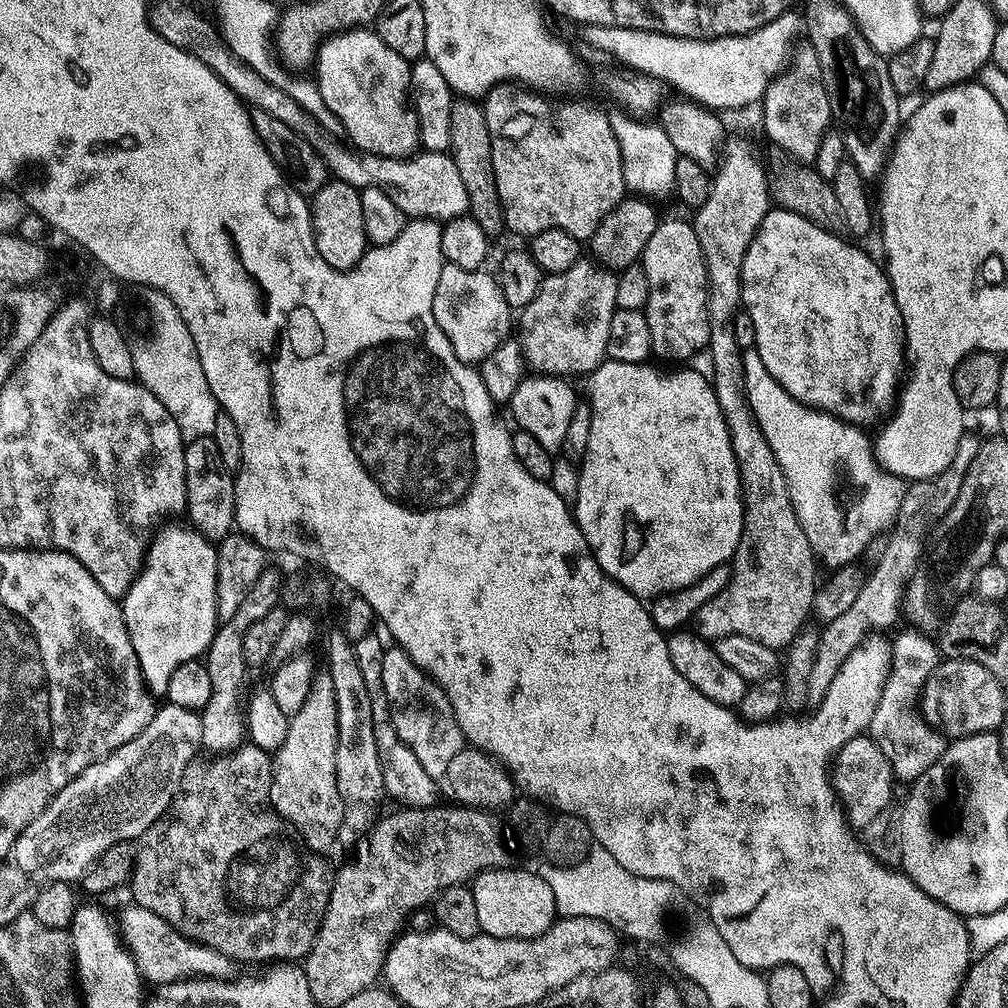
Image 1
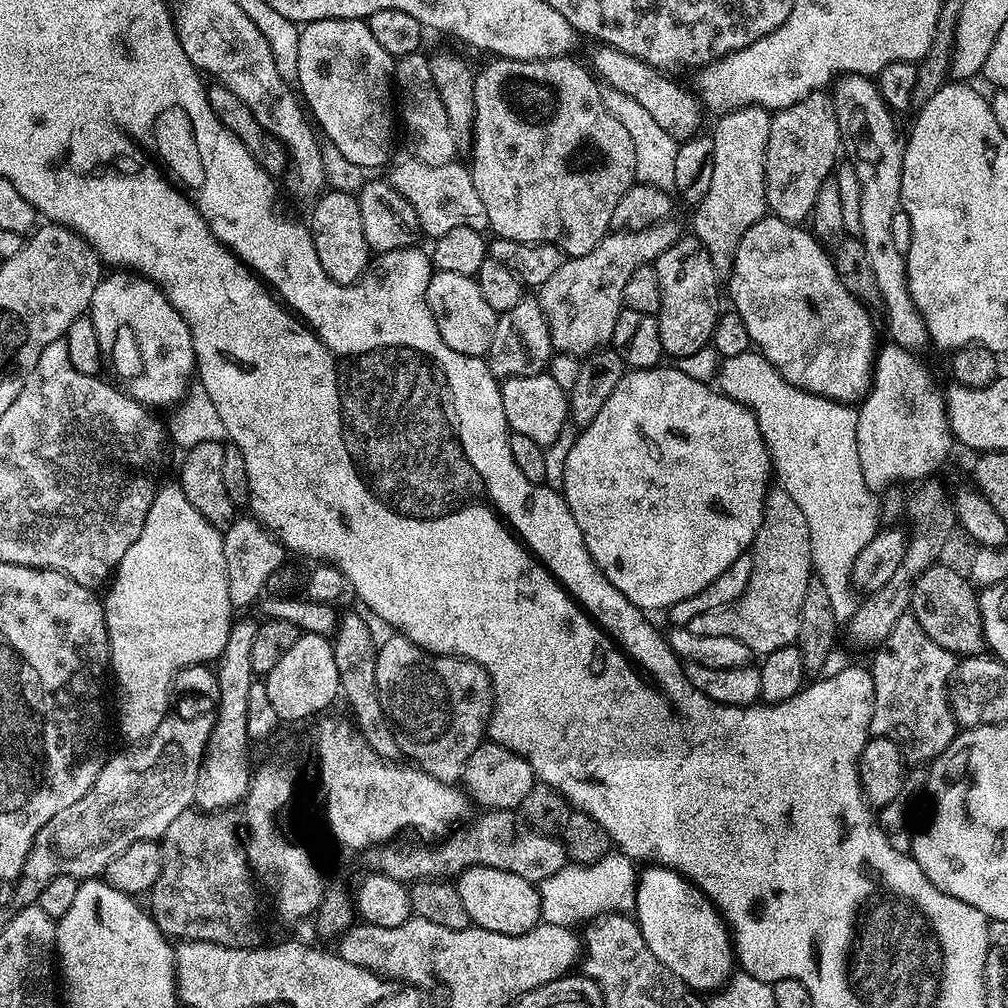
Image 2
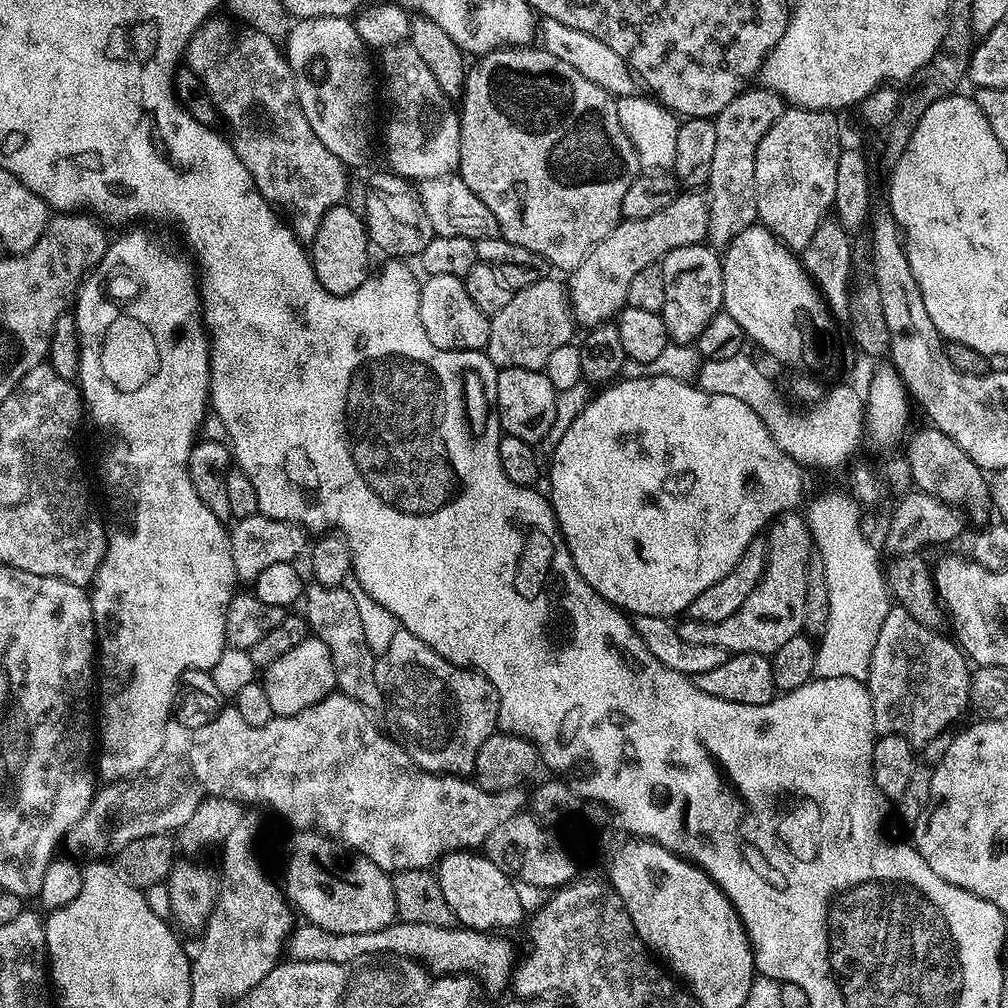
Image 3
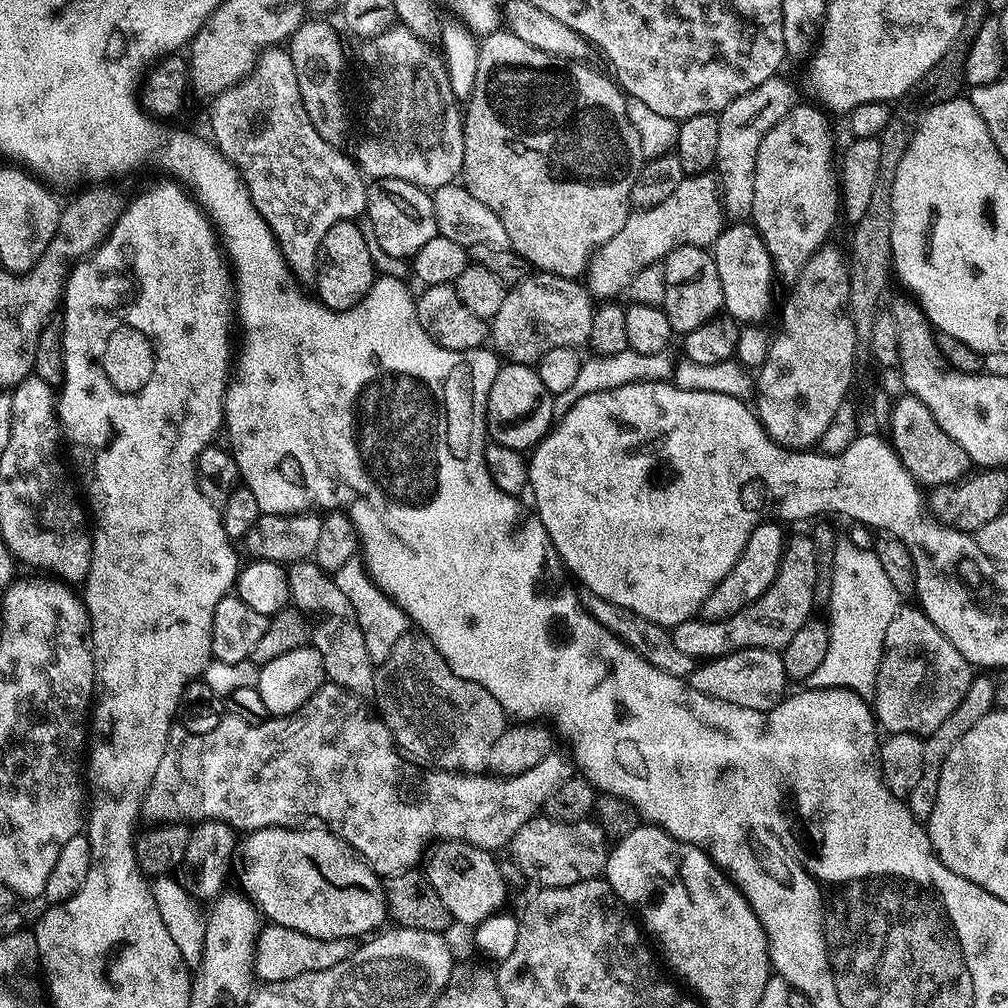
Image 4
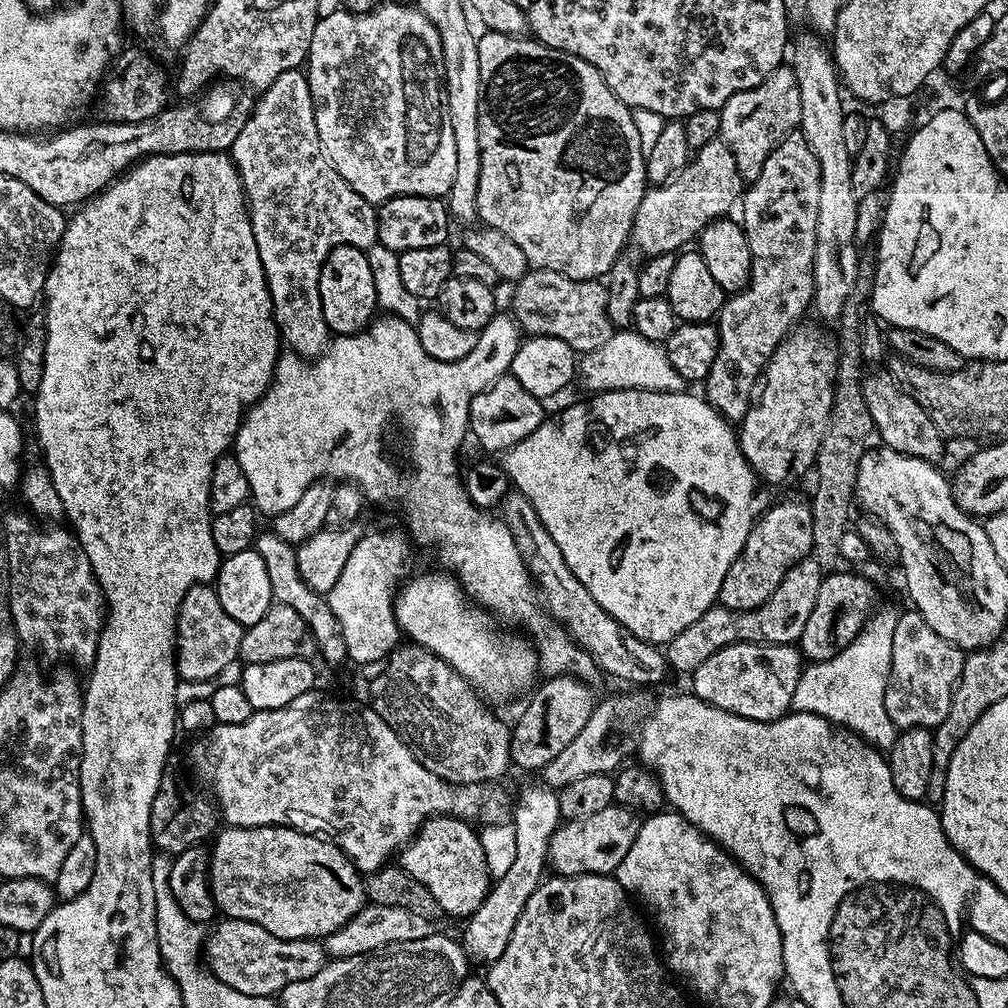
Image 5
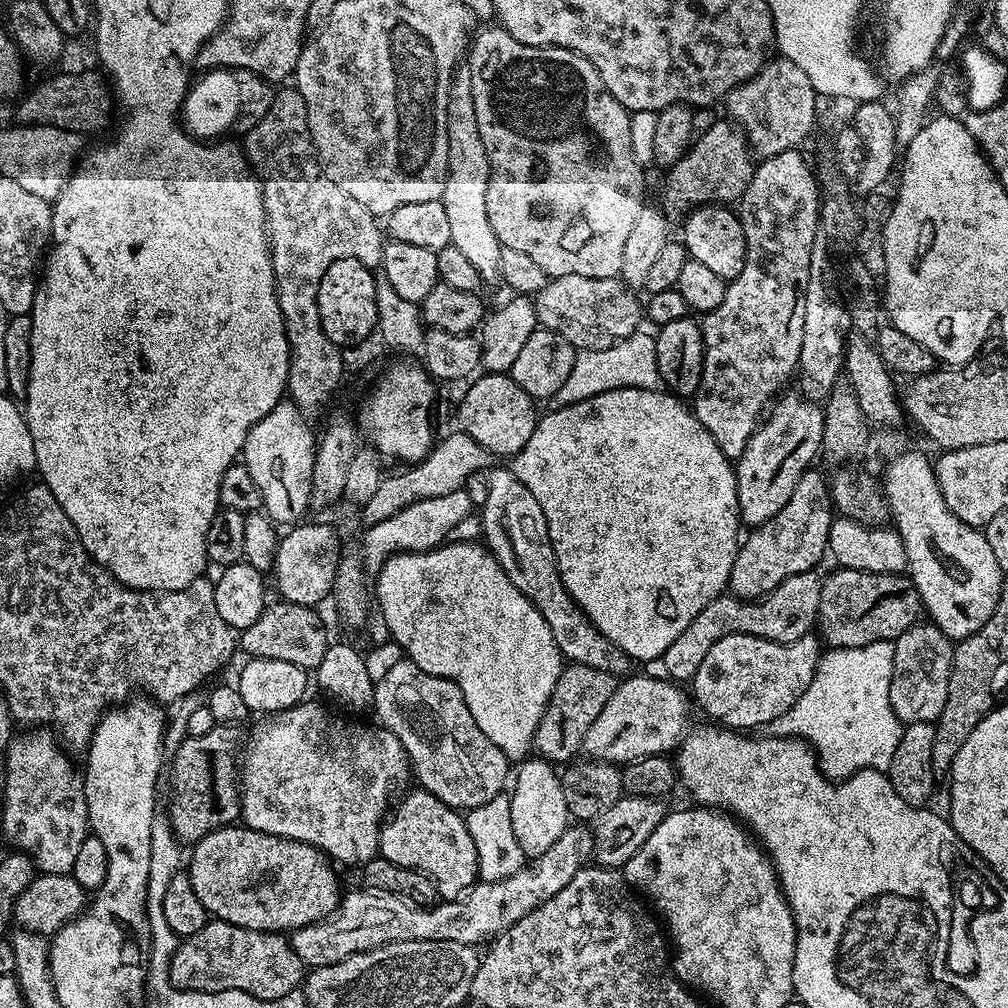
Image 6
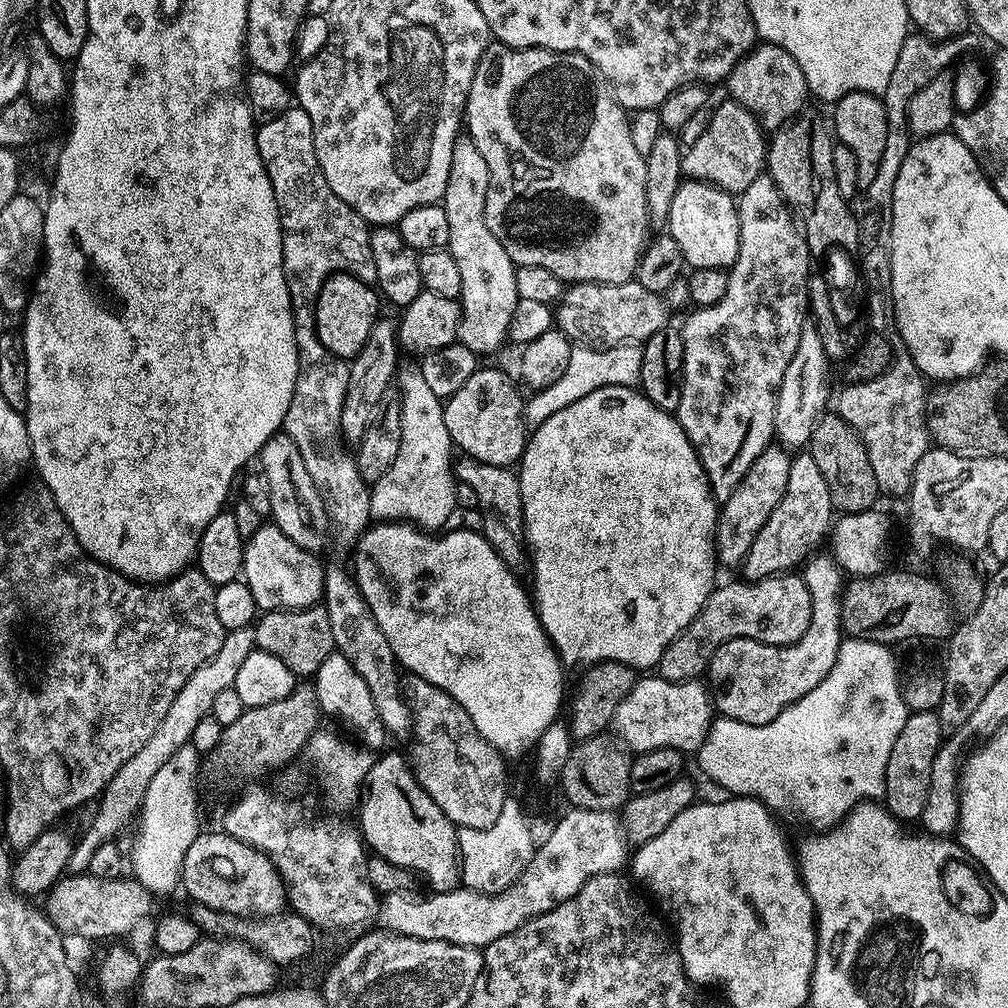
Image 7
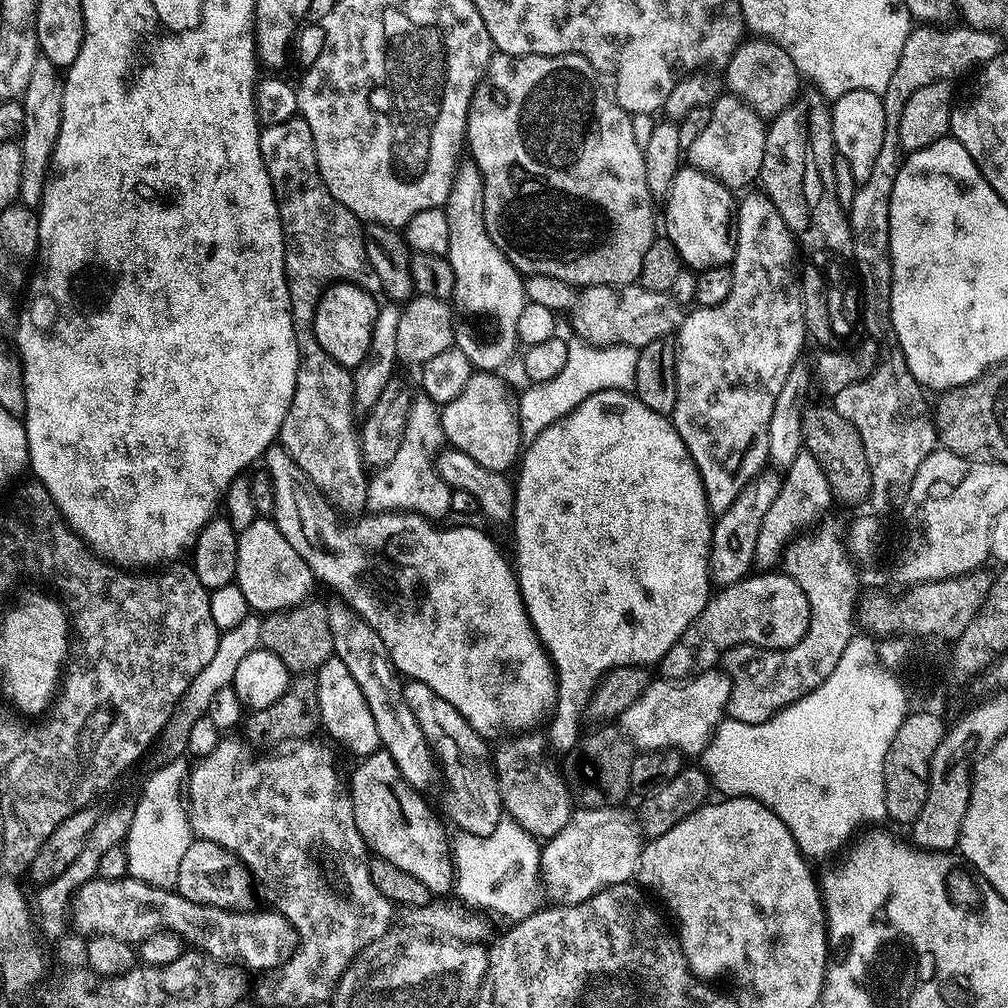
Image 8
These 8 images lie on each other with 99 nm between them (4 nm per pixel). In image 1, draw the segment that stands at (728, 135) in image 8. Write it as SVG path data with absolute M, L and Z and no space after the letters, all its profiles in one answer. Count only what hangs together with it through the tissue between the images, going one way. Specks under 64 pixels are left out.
M581 258L570 266L570 270L562 270L562 274L545 275L540 281L538 294L526 305L518 316L518 339L524 350L524 358L529 369L546 376L561 378L583 377L591 374L598 365L603 364L608 354L610 338L610 318L616 311L616 295L618 294L617 273L612 268L592 258Z

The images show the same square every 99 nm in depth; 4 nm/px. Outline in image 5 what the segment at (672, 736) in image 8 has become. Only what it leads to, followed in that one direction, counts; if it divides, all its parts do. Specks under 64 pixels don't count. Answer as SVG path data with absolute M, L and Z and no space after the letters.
M612 696L609 700L601 699L593 711L590 722L582 726L582 731L570 741L570 746L566 746L566 750L562 750L562 754L558 754L554 762L542 769L543 783L553 790L559 790L578 778L586 778L586 774L615 773L621 767L622 761L619 750L608 744L608 735L615 724L620 728L635 729L641 723L645 712L646 704L644 708L643 702L636 696Z

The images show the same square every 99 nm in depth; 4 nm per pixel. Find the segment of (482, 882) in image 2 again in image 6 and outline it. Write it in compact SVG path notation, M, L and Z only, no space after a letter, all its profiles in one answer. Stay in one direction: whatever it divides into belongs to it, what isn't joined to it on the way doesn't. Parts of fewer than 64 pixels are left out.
M423 790L408 792L400 800L400 805L391 809L390 815L380 826L379 855L385 856L403 868L415 868L423 872L436 886L437 897L444 900L454 900L463 897L468 889L477 883L480 871L478 870L478 850L474 850L474 838L470 838L468 821L457 809L442 802L434 794Z

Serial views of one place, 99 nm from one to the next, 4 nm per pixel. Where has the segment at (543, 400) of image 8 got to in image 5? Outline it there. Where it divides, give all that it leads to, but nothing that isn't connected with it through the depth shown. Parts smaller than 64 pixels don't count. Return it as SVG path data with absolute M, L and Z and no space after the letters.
M616 330L598 350L585 352L579 357L575 383L585 388L585 393L613 392L614 390L650 390L651 392L682 392L686 381L670 362L664 344L650 342L634 330Z

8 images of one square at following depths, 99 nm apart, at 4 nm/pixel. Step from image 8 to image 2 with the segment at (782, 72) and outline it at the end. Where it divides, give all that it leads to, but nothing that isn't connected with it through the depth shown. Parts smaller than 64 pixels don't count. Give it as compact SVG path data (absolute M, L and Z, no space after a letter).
M751 104L745 108L735 108L732 112L723 113L719 117L720 120L716 124L716 129L710 132L712 141L714 142L714 175L710 178L710 190L706 190L706 194L700 200L700 203L695 205L692 216L692 228L697 240L702 242L702 246L710 254L710 258L714 262L717 273L728 274L732 271L732 258L738 250L738 242L742 242L742 238L746 234L746 230L750 230L750 226L754 226L754 222L758 222L768 212L768 203L766 202L766 170L764 169L764 155L768 149L768 139L770 138L770 126L772 125L773 113L767 108L760 108L757 104Z

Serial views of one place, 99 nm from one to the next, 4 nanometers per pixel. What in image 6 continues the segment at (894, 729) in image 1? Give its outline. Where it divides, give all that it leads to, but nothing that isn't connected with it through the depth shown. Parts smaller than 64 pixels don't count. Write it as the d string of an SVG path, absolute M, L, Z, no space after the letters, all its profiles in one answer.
M921 622L910 626L894 641L894 666L892 667L892 677L890 678L890 706L894 710L894 714L900 719L901 725L907 726L917 724L918 722L926 722L927 724L935 722L942 714L942 706L946 706L946 698L948 697L948 683L950 682L950 674L952 673L952 650L954 644L947 636L942 634L942 630L937 628L931 622Z

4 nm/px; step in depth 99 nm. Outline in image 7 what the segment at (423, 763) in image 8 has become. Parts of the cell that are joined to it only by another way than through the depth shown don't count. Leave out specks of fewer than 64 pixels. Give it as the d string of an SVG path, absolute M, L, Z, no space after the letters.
M329 563L324 576L322 606L330 614L330 630L334 630L335 651L349 660L370 688L370 697L373 698L377 714L387 731L392 734L407 733L410 728L410 708L402 695L402 680L400 684L396 677L396 655L390 650L390 642L386 642L386 634L382 634L370 606L364 601L364 595L356 585L355 575L349 569L347 572L340 564Z

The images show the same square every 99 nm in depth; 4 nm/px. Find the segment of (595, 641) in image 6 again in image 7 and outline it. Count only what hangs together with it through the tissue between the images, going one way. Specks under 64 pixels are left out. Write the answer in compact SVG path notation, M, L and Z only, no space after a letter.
M471 458L455 461L454 475L457 481L474 488L477 494L479 511L484 511L482 534L490 542L492 549L513 570L520 570L526 564L526 529L524 526L524 507L520 497L520 478L512 468L490 466Z

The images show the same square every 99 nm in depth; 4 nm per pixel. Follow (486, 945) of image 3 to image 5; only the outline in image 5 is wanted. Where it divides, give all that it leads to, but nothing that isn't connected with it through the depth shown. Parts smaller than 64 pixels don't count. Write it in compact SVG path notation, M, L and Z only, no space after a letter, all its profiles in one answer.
M227 918L221 919L207 933L202 952L206 957L206 967L213 976L226 982L226 986L234 986L234 990L251 996L275 997L286 986L290 986L290 982L314 978L314 974L318 974L318 970L322 970L326 963L324 945L315 939L278 938L254 922Z

